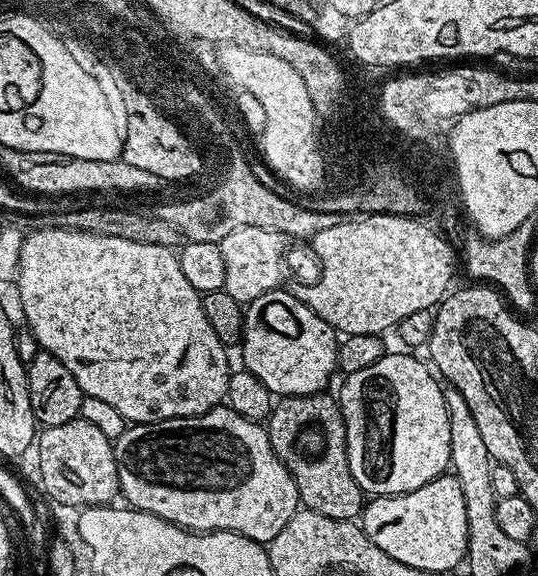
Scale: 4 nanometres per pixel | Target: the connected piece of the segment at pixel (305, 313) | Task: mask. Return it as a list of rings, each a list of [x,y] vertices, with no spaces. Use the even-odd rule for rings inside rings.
[[[283,287],[254,298],[244,308],[244,336],[238,351],[244,355],[243,367],[254,378],[266,382],[277,397],[309,396],[325,391],[332,371],[337,371],[338,333],[310,306]]]

